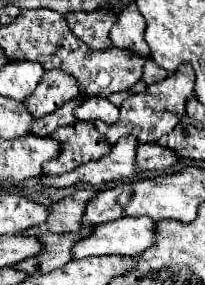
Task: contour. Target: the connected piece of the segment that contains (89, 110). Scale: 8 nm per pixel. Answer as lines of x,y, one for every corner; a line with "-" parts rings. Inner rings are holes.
100,97
86,99
80,107
74,109
74,117
80,121
100,119
104,123
118,123
118,115
120,115
120,109
112,105
108,99
100,99

